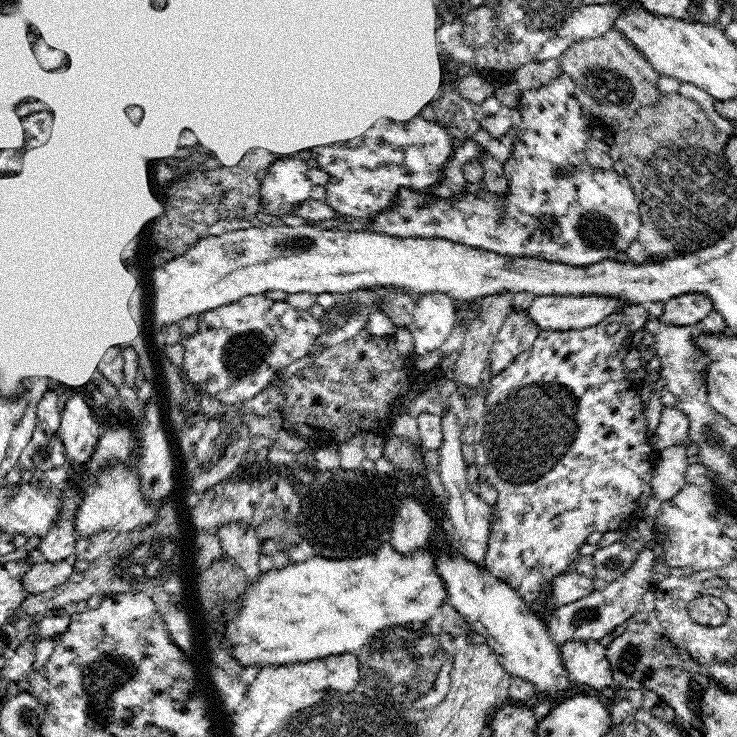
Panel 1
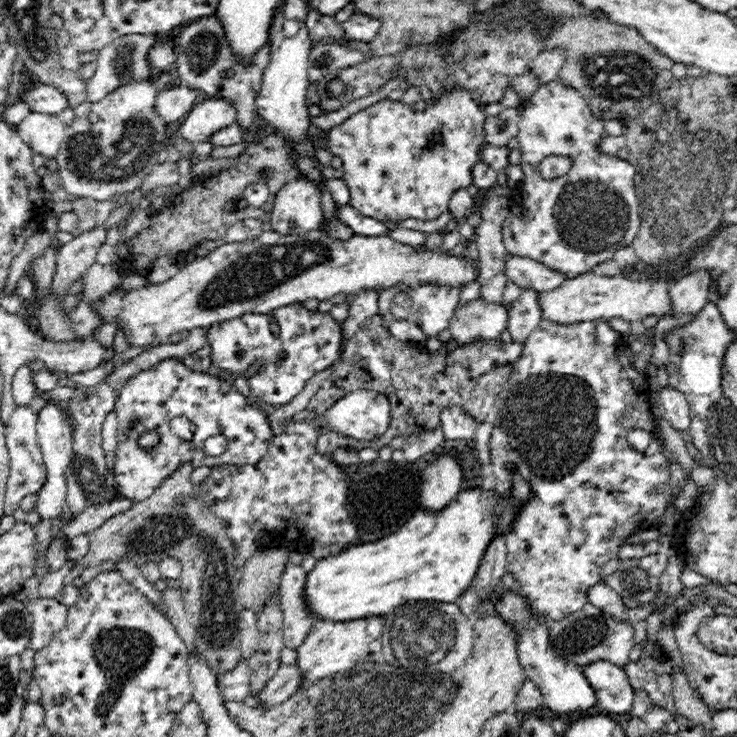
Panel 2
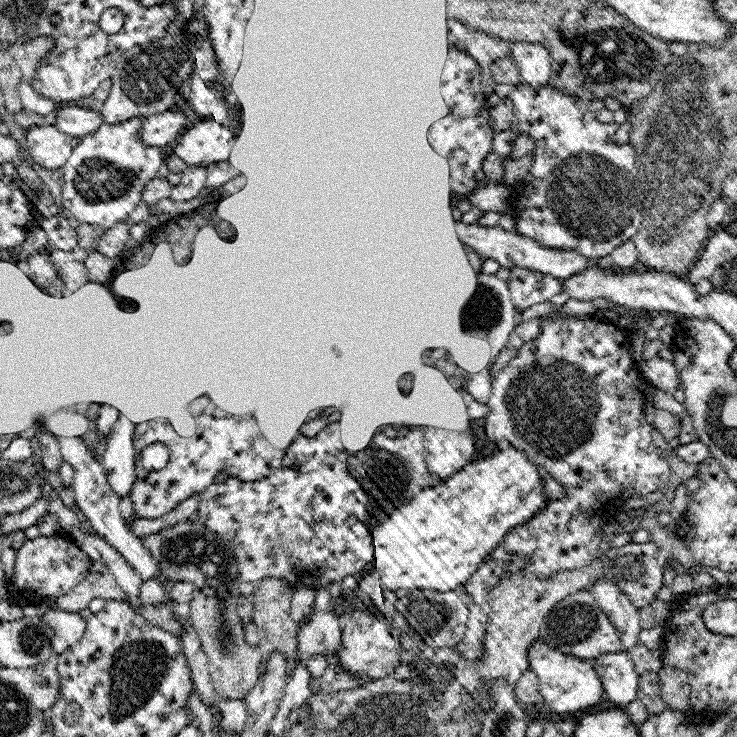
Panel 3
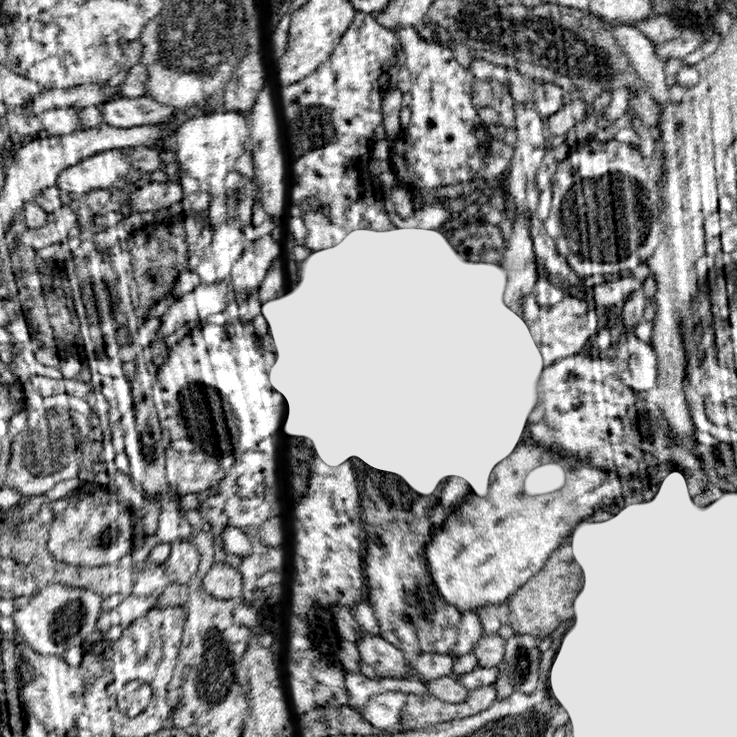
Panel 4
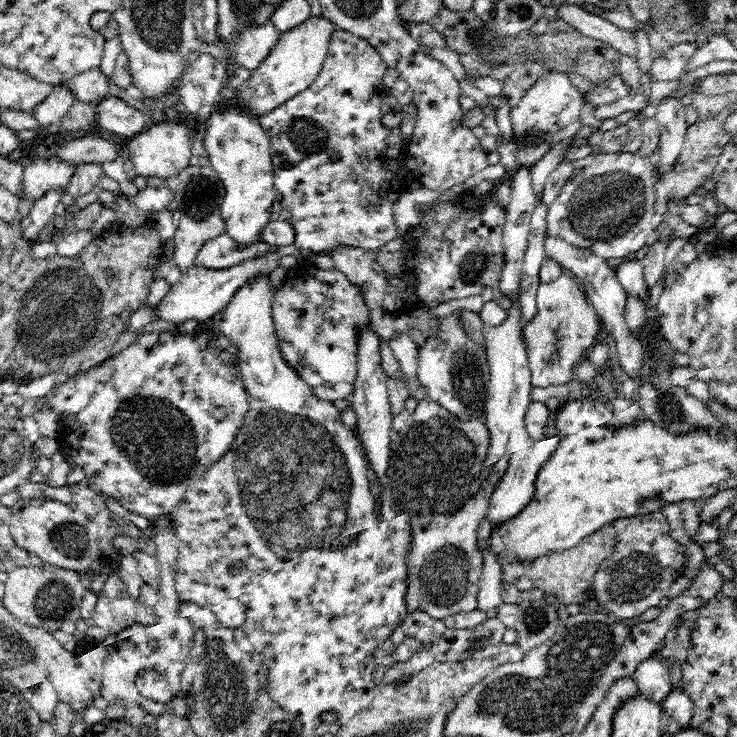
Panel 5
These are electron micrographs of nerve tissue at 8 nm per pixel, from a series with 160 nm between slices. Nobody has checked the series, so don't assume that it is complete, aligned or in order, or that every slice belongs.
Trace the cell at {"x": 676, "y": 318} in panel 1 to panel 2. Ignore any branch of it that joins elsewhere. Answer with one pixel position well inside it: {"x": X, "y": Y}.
{"x": 689, "y": 294}

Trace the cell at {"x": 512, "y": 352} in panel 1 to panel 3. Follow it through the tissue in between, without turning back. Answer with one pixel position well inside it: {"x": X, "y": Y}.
{"x": 528, "y": 287}

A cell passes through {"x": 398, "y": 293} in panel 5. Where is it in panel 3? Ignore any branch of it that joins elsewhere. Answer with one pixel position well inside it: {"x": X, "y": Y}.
{"x": 473, "y": 315}

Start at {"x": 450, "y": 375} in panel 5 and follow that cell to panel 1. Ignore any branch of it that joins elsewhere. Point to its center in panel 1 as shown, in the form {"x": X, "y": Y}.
{"x": 414, "y": 528}

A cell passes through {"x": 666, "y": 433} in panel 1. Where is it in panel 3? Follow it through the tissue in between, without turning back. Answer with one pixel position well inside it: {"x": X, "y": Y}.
{"x": 664, "y": 375}

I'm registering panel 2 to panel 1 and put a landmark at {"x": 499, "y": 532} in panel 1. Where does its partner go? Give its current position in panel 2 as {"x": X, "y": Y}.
{"x": 516, "y": 519}

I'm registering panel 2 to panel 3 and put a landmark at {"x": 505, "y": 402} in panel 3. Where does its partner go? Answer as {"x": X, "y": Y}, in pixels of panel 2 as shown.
{"x": 511, "y": 419}

